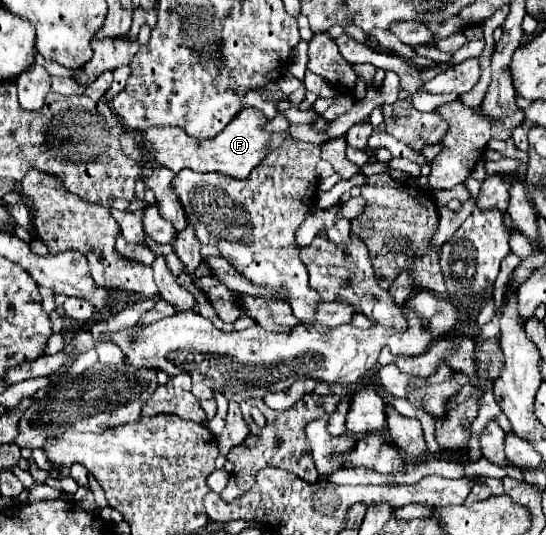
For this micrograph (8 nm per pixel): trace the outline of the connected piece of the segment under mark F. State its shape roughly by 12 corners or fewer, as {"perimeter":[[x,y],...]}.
{"perimeter":[[245,108],[203,142],[177,128],[141,130],[141,148],[183,168],[245,178],[267,156],[267,118]]}

